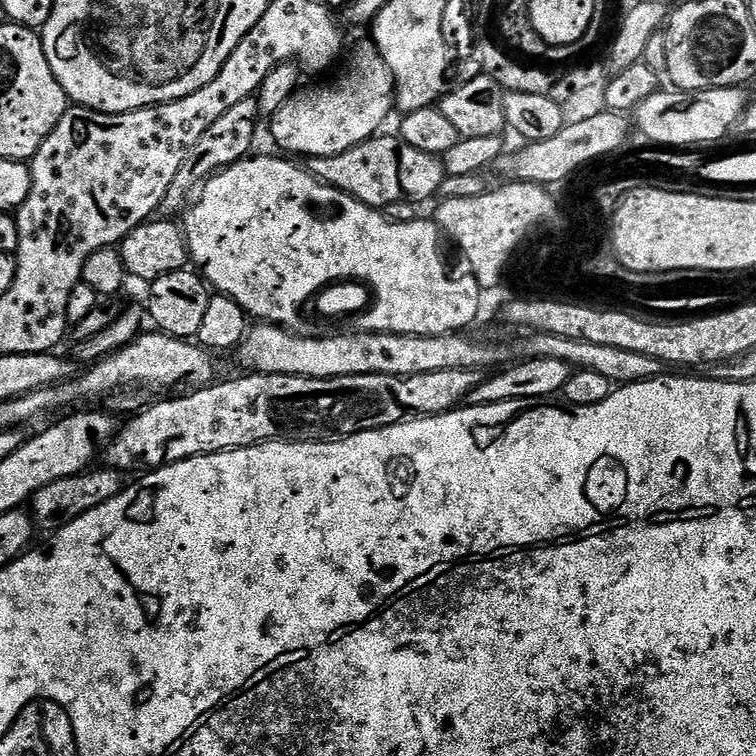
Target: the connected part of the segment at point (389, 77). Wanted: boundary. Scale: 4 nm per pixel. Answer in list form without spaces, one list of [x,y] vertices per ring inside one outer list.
[[[371,42],[360,44],[352,52],[348,60],[348,69],[333,84],[324,84],[321,88],[308,89],[301,87],[270,117],[272,124],[272,140],[284,154],[293,157],[337,156],[362,142],[371,140],[381,131],[380,128],[388,120],[388,115],[396,108],[396,79],[392,73],[392,65],[382,58],[382,54]]]

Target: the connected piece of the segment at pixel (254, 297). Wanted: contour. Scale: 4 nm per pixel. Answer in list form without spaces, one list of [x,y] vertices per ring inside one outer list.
[[[255,156],[244,157],[243,160],[211,175],[199,189],[198,195],[200,194],[200,197],[197,200],[195,197],[194,203],[182,216],[182,231],[184,240],[188,243],[191,263],[197,264],[195,267],[198,269],[199,275],[203,276],[217,293],[234,298],[234,302],[243,306],[249,317],[255,318],[257,321],[286,326],[292,321],[292,307],[301,304],[304,301],[304,296],[308,296],[308,292],[312,292],[312,288],[316,288],[316,284],[328,280],[328,276],[341,276],[341,274],[352,272],[356,280],[360,276],[368,276],[368,285],[373,284],[376,287],[376,292],[380,292],[380,304],[376,304],[376,312],[372,312],[372,316],[368,316],[365,332],[393,332],[403,336],[444,336],[448,332],[467,329],[467,324],[475,322],[476,315],[480,312],[480,295],[482,295],[480,283],[471,274],[460,276],[457,280],[451,280],[448,277],[448,268],[444,265],[443,258],[440,257],[442,233],[431,219],[428,221],[424,218],[417,218],[414,222],[394,222],[389,220],[383,211],[363,204],[361,200],[356,200],[348,192],[342,192],[339,188],[329,186],[327,181],[312,175],[311,171],[305,167],[302,169],[296,166],[294,164],[296,162],[291,159],[282,156],[277,156],[278,158]]]

